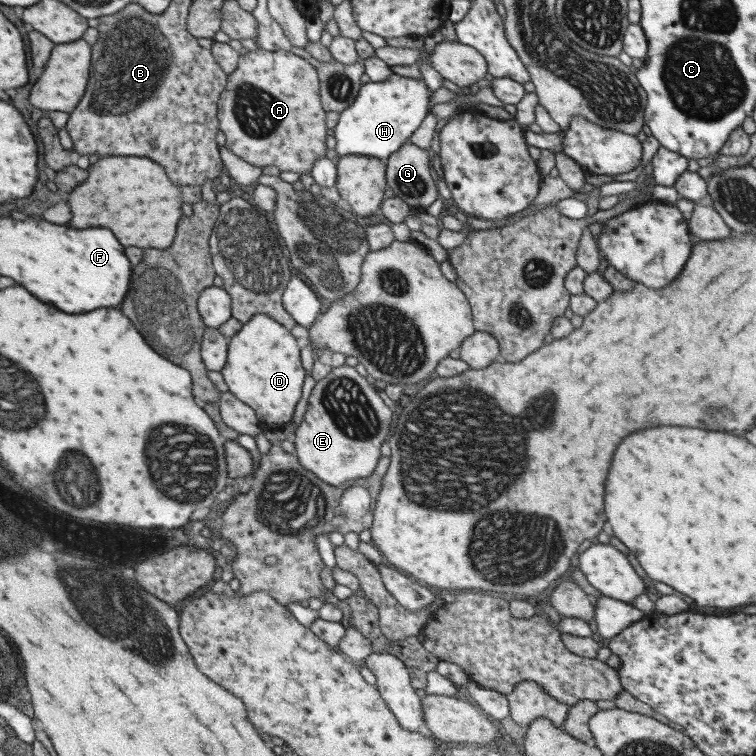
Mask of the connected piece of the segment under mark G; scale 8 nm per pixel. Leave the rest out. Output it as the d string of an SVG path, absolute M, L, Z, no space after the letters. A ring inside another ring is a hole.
M407 142L384 163L386 186L391 189L393 197L417 208L427 207L437 198L437 189L429 174L430 160L426 149Z

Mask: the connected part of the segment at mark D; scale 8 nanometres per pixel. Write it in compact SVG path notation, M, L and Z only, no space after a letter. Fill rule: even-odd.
M257 313L228 339L226 361L220 373L228 391L252 408L258 419L285 425L301 398L301 384L306 376L299 362L299 350L295 338L282 324Z

